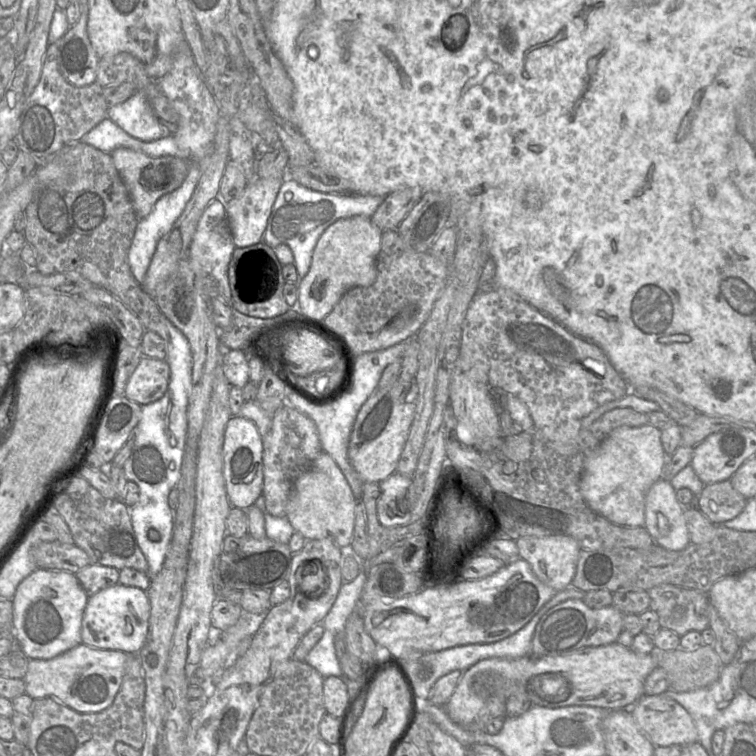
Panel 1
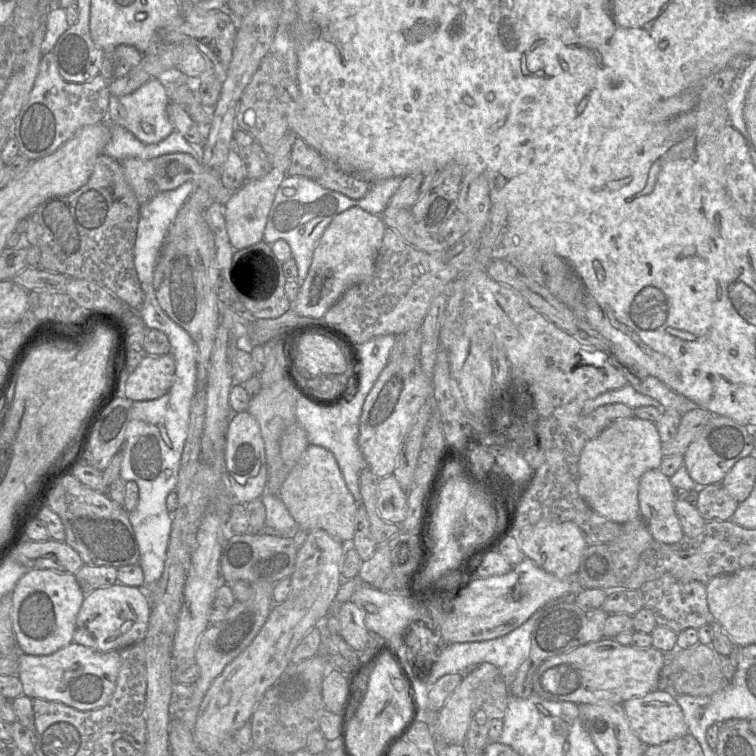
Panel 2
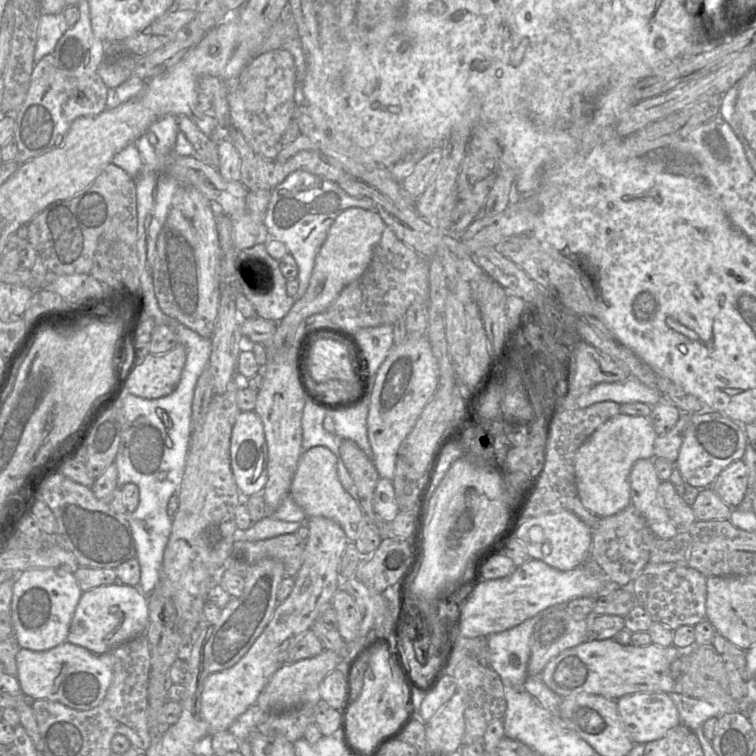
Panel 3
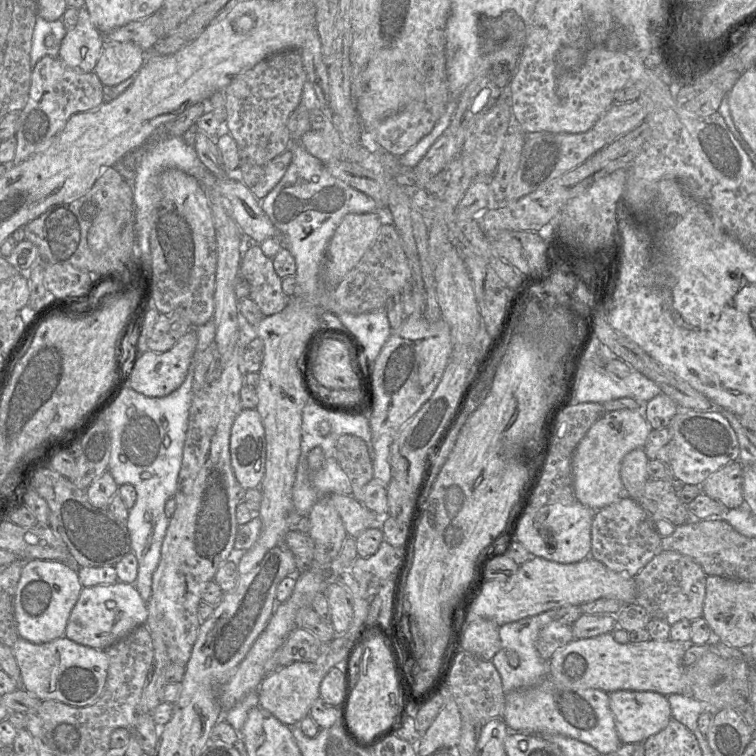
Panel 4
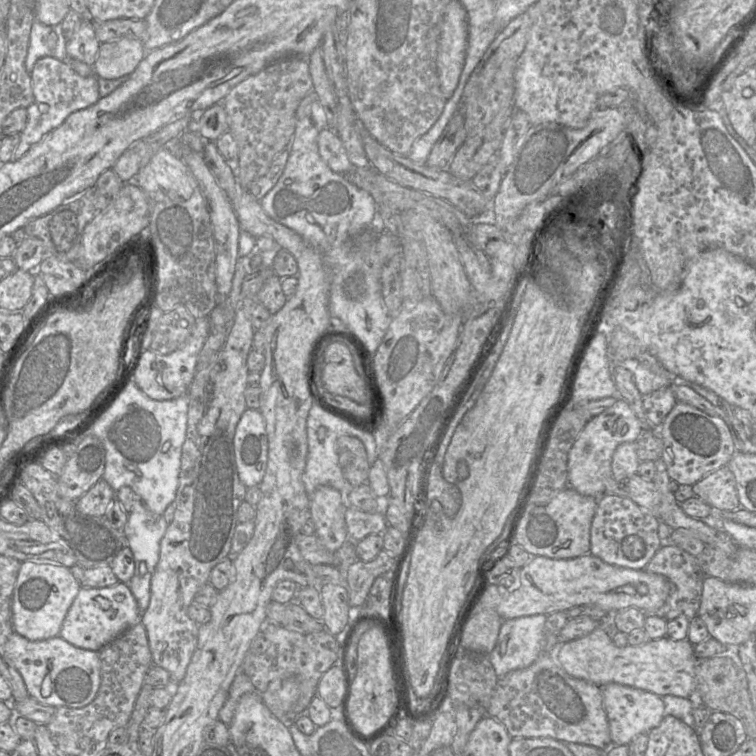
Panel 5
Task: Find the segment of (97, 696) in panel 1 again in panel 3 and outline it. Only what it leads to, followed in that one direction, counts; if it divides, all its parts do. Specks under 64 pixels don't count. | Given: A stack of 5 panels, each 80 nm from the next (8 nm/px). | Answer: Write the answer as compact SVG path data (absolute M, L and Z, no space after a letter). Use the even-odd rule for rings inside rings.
M68 641L46 651L20 648L17 656L17 679L29 699L58 701L76 710L90 710L101 703L113 677L112 652L96 654Z

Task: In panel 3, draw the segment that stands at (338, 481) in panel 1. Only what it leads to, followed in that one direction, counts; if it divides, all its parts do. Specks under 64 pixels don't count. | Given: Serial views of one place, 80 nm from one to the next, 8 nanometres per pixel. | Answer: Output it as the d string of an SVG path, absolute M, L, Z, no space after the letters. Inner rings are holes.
M324 446L302 452L294 473L289 495L303 509L307 517L322 516L340 525L349 541L355 542L363 528L360 504L342 486L337 474L335 455Z

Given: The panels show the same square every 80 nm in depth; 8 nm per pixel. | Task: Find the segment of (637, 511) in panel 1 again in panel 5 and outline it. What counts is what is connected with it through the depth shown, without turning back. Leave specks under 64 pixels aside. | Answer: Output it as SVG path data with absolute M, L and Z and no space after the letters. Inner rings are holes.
M623 399L617 400L612 407L590 419L569 452L569 486L584 496L600 498L607 495L605 487L607 479L613 476L611 464L615 449L621 443L636 442L643 430L640 419Z

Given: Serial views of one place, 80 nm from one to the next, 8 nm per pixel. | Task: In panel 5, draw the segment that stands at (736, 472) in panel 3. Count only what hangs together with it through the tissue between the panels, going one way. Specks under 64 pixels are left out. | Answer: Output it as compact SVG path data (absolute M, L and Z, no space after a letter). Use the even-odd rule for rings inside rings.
M728 465L707 474L692 485L696 497L710 505L715 512L726 512L738 509L736 481Z

